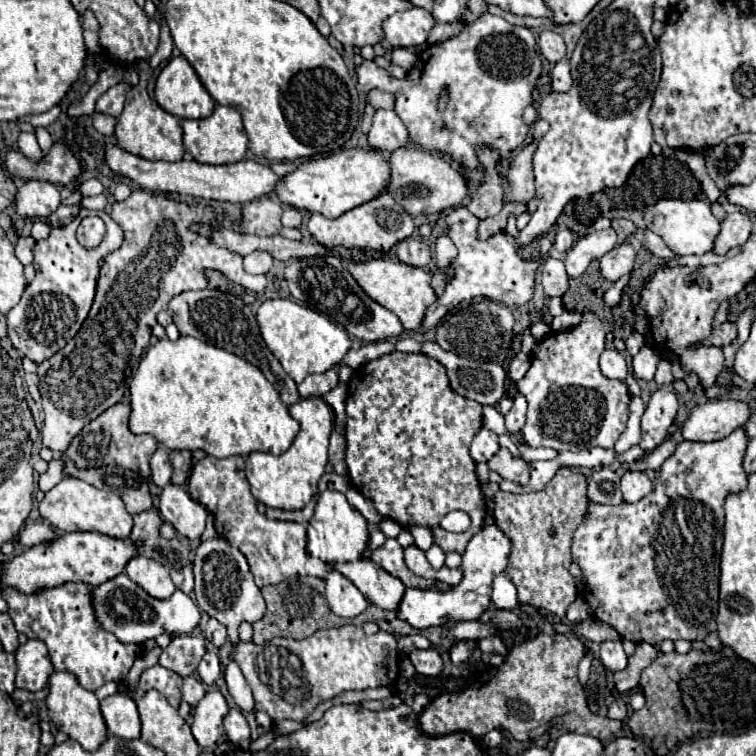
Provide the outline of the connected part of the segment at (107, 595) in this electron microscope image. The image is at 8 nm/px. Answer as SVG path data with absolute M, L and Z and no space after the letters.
M120 573L114 579L92 587L90 597L92 597L92 609L94 609L98 625L104 631L110 631L112 635L116 635L120 643L142 645L146 639L156 639L162 633L186 635L200 621L200 611L196 603L190 599L190 595L176 591L168 601L154 599L134 581L130 581L126 573Z

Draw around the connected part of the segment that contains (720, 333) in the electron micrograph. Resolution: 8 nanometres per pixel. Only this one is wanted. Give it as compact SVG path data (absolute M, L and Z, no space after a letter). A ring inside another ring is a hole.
M726 321L726 323L722 323L720 327L716 327L714 331L712 331L712 335L704 341L706 345L716 345L716 347L724 347L724 345L728 345L730 341L734 341L736 339L736 325L732 323L732 321Z

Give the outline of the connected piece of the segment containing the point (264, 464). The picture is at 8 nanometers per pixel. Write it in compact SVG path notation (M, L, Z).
M320 397L302 399L290 405L288 411L294 419L300 421L298 437L282 455L250 453L246 457L246 477L250 481L252 495L266 507L298 511L312 501L318 489L318 481L324 475L324 467L328 463L328 439L334 429L334 411Z

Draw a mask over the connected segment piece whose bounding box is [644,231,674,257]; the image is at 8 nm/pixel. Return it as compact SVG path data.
M644 231L644 239L646 239L646 247L650 249L650 253L654 253L656 257L674 257L674 253L670 251L670 247L662 241L662 237L658 237L652 231Z

